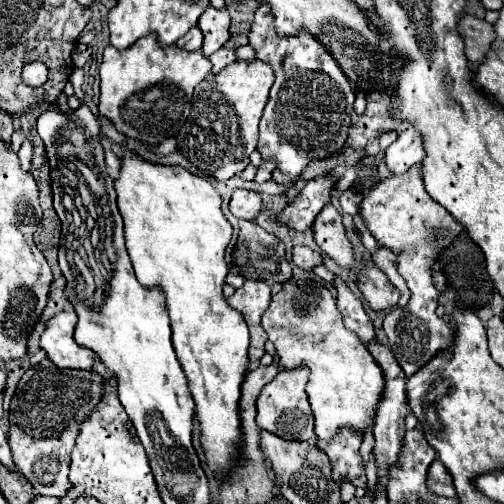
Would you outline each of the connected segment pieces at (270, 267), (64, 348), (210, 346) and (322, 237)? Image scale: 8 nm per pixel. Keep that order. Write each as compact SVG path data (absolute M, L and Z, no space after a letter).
M240 220L240 234L234 246L234 256L232 256L232 266L240 270L240 276L246 280L262 280L268 286L276 282L288 282L292 278L292 268L286 260L284 254L284 244L278 240L274 234L266 232L260 228L256 222L250 220Z
M60 312L46 322L46 330L40 336L40 348L58 368L78 368L92 370L94 352L80 348L74 340L76 314Z
M126 152L124 158L122 158L122 168L120 168L120 176L114 180L114 188L118 192L118 210L122 214L122 220L124 220L124 234L126 234L126 248L128 248L128 254L130 254L130 260L132 260L132 266L134 266L134 272L136 272L136 278L142 286L146 288L160 288L166 296L166 310L168 310L168 316L170 316L170 326L172 326L172 344L174 344L174 352L176 352L176 358L178 362L182 364L182 370L188 378L188 388L190 388L190 394L196 402L196 418L200 422L200 428L202 428L202 446L206 450L206 458L208 458L208 464L212 466L212 470L216 472L218 478L222 478L226 474L226 468L234 466L238 456L236 452L240 450L240 416L238 416L238 400L240 400L240 384L244 380L244 374L248 372L248 342L250 342L250 336L248 336L248 326L244 322L244 318L240 316L240 312L234 312L232 308L228 308L224 296L222 296L222 286L224 286L224 278L228 274L228 266L224 262L224 252L226 252L226 246L230 242L230 236L232 236L232 226L230 222L224 218L222 214L222 208L220 208L220 194L218 190L202 176L196 176L192 172L188 172L186 168L182 166L164 166L164 164L152 164L152 162L146 162L142 160L140 156L136 156L134 152Z
M332 204L320 210L320 214L312 224L312 230L314 230L314 242L320 246L324 254L328 254L344 268L350 268L354 264L354 252L340 222L340 212Z

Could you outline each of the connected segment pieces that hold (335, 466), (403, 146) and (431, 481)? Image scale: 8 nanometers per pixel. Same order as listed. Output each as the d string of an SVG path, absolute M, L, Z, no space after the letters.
M344 428L332 440L316 440L316 446L324 450L332 464L332 480L342 484L348 480L350 484L366 486L366 472L360 456L362 436L356 430Z
M408 128L386 150L386 164L392 174L404 174L410 166L424 160L424 138L416 128Z
M434 460L430 470L428 470L428 488L432 492L436 492L438 496L446 496L446 498L456 496L452 476L450 476L448 468L440 460Z

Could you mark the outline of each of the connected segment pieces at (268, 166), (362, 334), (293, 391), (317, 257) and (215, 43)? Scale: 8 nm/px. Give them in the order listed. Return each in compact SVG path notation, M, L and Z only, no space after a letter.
M264 160L260 166L258 166L258 172L256 172L256 178L254 178L254 182L266 182L266 180L270 180L272 178L272 172L274 172L274 168L276 168L276 164L274 164L274 160Z
M338 276L334 280L334 288L338 290L338 310L340 310L342 318L344 318L344 326L348 330L356 332L360 342L364 346L368 346L370 342L376 340L376 334L374 334L374 326L372 326L368 314L364 312L362 302L354 296L354 292Z
M296 368L296 370L282 370L278 376L266 384L258 396L256 408L256 424L262 430L268 430L284 440L298 440L298 442L310 442L314 438L314 416L308 402L308 396L304 392L304 386L308 382L308 368Z
M294 246L292 250L292 260L298 268L302 268L304 272L312 272L314 266L322 264L322 254L316 250L310 250L308 246Z
M208 6L202 12L198 26L204 34L204 46L202 46L204 56L210 56L218 48L222 48L230 38L230 14L228 14L228 10L218 10L214 6Z

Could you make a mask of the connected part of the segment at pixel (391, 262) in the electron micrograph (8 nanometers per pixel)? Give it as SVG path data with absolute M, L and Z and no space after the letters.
M380 246L374 254L372 254L372 260L374 260L374 264L390 278L390 282L400 290L400 300L398 300L398 304L396 306L404 306L406 302L408 302L408 298L410 298L410 292L408 292L408 286L406 286L406 282L402 280L402 276L398 274L398 270L396 270L396 256L388 250L388 248L384 248L384 246Z

